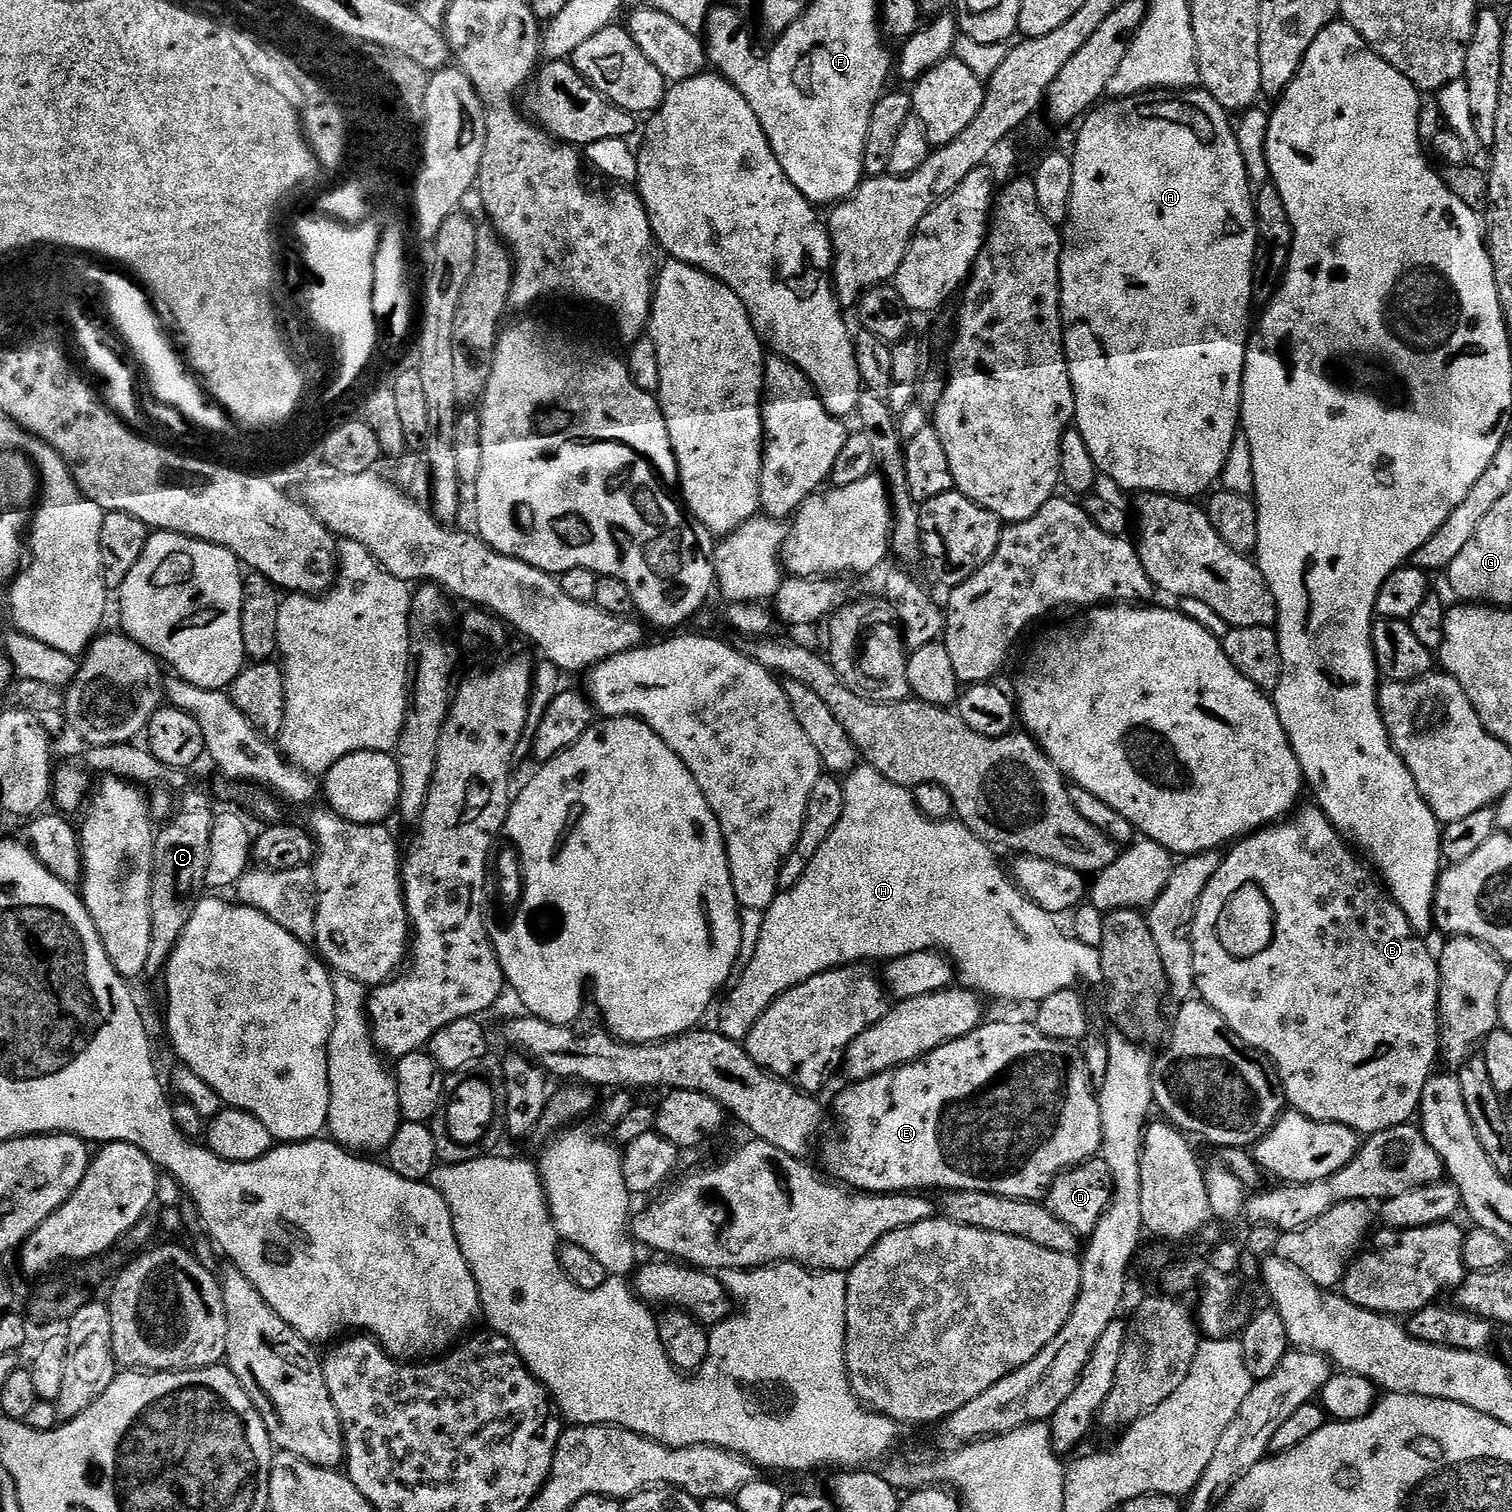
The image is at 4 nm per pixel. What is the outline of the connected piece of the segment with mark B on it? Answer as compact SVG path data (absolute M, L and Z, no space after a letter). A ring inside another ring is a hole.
M1311 806L1311 807L1312 807L1312 808L1304 808L1304 809L1302 809L1302 808L1303 808L1303 807L1301 807L1301 808L1300 808L1300 809L1299 809L1299 811L1297 811L1297 812L1296 812L1296 813L1295 813L1295 815L1293 815L1293 816L1292 816L1292 817L1291 817L1291 818L1288 818L1288 819L1285 819L1285 820L1284 820L1284 821L1283 821L1283 822L1277 822L1277 823L1275 823L1275 824L1273 824L1273 825L1271 825L1271 826L1269 826L1269 827L1267 827L1267 828L1261 828L1261 829L1259 829L1259 830L1257 830L1257 831L1255 831L1255 832L1253 832L1253 833L1251 833L1251 834L1249 834L1249 835L1247 835L1247 836L1245 836L1245 837L1243 837L1243 839L1241 839L1241 840L1240 840L1240 841L1239 841L1239 842L1236 842L1236 843L1233 843L1233 844L1232 844L1232 845L1231 845L1231 847L1229 847L1229 848L1228 848L1228 849L1227 849L1227 852L1228 852L1228 851L1229 851L1229 852L1228 852L1228 856L1227 856L1227 852L1226 852L1226 855L1225 855L1225 856L1224 856L1224 857L1223 857L1223 859L1221 859L1221 862L1220 862L1220 865L1219 865L1219 866L1218 866L1218 874L1214 874L1214 878L1210 878L1210 886L1206 886L1206 890L1205 890L1205 891L1204 891L1204 893L1203 893L1203 894L1202 894L1202 898L1201 898L1201 899L1200 899L1200 904L1199 904L1199 906L1198 906L1198 907L1197 907L1197 908L1196 908L1196 916L1195 916L1195 918L1194 918L1194 919L1193 919L1193 920L1192 920L1192 922L1191 922L1191 925L1190 925L1190 935L1191 935L1191 937L1192 937L1192 953L1193 953L1193 954L1194 954L1194 974L1195 974L1195 975L1196 975L1196 992L1197 992L1197 993L1198 993L1198 996L1199 996L1199 999L1202 999L1202 1000L1205 1000L1205 1001L1206 1001L1206 1003L1207 1003L1207 1004L1211 1004L1211 1005L1212 1005L1212 1008L1213 1008L1213 1009L1214 1009L1214 1010L1218 1010L1218 1014L1222 1014L1222 1018L1226 1018L1226 1022L1227 1022L1227 1023L1228 1023L1228 1025L1229 1025L1229 1026L1230 1026L1230 1030L1234 1030L1234 1034L1238 1034L1238 1038L1242 1038L1242 1039L1243 1039L1243 1040L1244 1040L1244 1041L1246 1041L1246 1042L1247 1042L1247 1044L1248 1044L1248 1045L1249 1045L1249 1046L1251 1046L1251 1047L1252 1047L1252 1048L1256 1048L1256 1049L1257 1049L1257 1050L1259 1050L1259 1051L1260 1051L1260 1052L1264 1052L1264 1053L1265 1053L1265 1054L1267 1054L1267 1055L1268 1055L1268 1056L1269 1056L1269 1058L1271 1058L1271 1059L1272 1059L1272 1063L1273 1063L1273 1064L1275 1064L1275 1066L1276 1066L1276 1072L1277 1072L1277 1074L1278 1074L1278 1075L1280 1075L1280 1080L1281 1080L1281 1081L1282 1081L1282 1082L1283 1082L1283 1083L1284 1083L1284 1095L1285 1095L1285 1097L1286 1097L1286 1100L1287 1100L1287 1103L1288 1103L1288 1104L1289 1104L1289 1105L1291 1105L1291 1107L1292 1107L1292 1108L1293 1108L1293 1109L1295 1109L1295 1111L1297 1111L1297 1112L1301 1112L1301 1113L1302 1113L1302 1114L1303 1114L1303 1115L1304 1115L1304 1116L1309 1116L1309 1118L1311 1118L1311 1120L1319 1120L1319 1121L1321 1121L1321 1122L1323 1122L1323 1123L1325 1123L1325 1124L1341 1124L1341 1125L1342 1125L1342 1126L1346 1126L1346 1127L1347 1127L1347 1128L1352 1128L1352 1129L1353 1129L1353 1130L1354 1130L1354 1131L1355 1131L1355 1132L1357 1132L1357 1133L1358 1133L1358 1134L1371 1134L1371 1133L1374 1133L1374 1132L1381 1132L1381 1131L1382 1131L1382 1130L1390 1130L1390 1129L1391 1129L1391 1128L1393 1128L1393 1127L1394 1127L1394 1126L1398 1126L1398 1125L1399 1125L1399 1124L1407 1124L1407 1123L1409 1123L1409 1121L1411 1121L1411 1120L1412 1120L1412 1119L1413 1119L1413 1117L1415 1117L1415 1116L1416 1116L1416 1115L1417 1115L1417 1112L1418 1112L1418 1109L1419 1109L1419 1106L1420 1106L1420 1099L1421 1099L1421 1098L1422 1098L1422 1090L1423 1090L1423 1089L1424 1089L1424 1087L1425 1087L1425 1086L1426 1086L1426 1082L1427 1082L1427 1081L1428 1081L1428 1078L1429 1078L1429 1076L1431 1076L1431 1075L1433 1075L1433 1072L1434 1072L1434 1069L1435 1069L1435 1068L1432 1068L1432 1067L1434 1067L1434 1066L1435 1066L1435 1064L1436 1064L1436 1060L1437 1060L1437 1064L1438 1064L1438 1057L1439 1057L1439 1056L1440 1056L1440 1055L1441 1055L1441 1052L1442 1052L1442 1049L1441 1049L1441 1047L1440 1047L1440 965L1439 965L1439 963L1438 963L1438 960L1437 960L1437 957L1436 957L1436 956L1435 956L1435 955L1434 955L1434 952L1431 952L1431 950L1430 950L1430 949L1428 949L1428 948L1427 948L1427 946L1426 946L1426 945L1424 945L1424 944L1423 944L1423 942L1422 942L1422 941L1420 941L1420 940L1423 940L1423 939L1421 939L1421 937L1420 937L1420 936L1419 936L1419 935L1418 935L1418 933L1416 933L1416 931L1414 931L1414 930L1413 930L1413 929L1412 929L1412 927L1411 927L1411 926L1410 926L1410 922L1409 922L1409 921L1408 921L1408 919L1407 919L1407 918L1406 918L1406 914L1402 914L1402 910L1401 910L1401 909L1400 909L1400 908L1399 908L1399 907L1398 907L1398 905L1396 905L1396 901L1395 901L1395 900L1393 900L1393 899L1392 899L1392 897L1391 897L1391 895L1389 895L1389 893L1388 893L1388 892L1387 892L1387 891L1385 891L1385 889L1384 889L1384 888L1383 888L1383 887L1382 887L1382 884L1381 884L1381 881L1380 881L1380 880L1379 880L1379 879L1377 879L1377 877L1376 877L1376 876L1375 876L1375 875L1373 875L1373 873L1372 873L1372 872L1371 872L1371 871L1369 871L1369 872L1370 872L1370 873L1368 873L1368 872L1367 872L1367 870L1366 870L1366 869L1364 869L1364 868L1363 868L1363 866L1362 866L1362 865L1360 865L1360 864L1359 864L1359 862L1358 862L1358 861L1356 861L1356 856L1357 856L1357 853L1356 853L1356 852L1355 852L1355 851L1353 851L1353 849L1352 849L1352 848L1351 848L1351 847L1349 847L1349 845L1348 845L1348 844L1347 844L1347 843L1346 843L1346 840L1345 840L1345 837L1343 837L1343 836L1341 836L1341 835L1340 835L1340 833L1339 833L1339 831L1338 831L1338 830L1337 830L1337 829L1336 829L1336 827L1335 827L1335 826L1333 826L1333 825L1332 825L1332 823L1331 823L1331 822L1330 822L1330 821L1329 821L1329 820L1328 820L1328 816L1327 816L1327 815L1326 815L1326 813L1324 813L1324 812L1323 812L1323 810L1322 810L1322 809L1320 809L1320 808L1319 808L1319 807L1318 807L1318 806ZM1252 908L1260 908L1260 909L1258 909L1258 910L1257 910L1257 912L1256 912L1256 916L1257 916L1257 918L1258 918L1258 919L1260 919L1260 920L1264 920L1264 919L1268 919L1268 920L1272 920L1272 937L1270 937L1270 938L1269 938L1269 940L1268 940L1268 941L1266 941L1266 942L1265 942L1265 944L1264 944L1264 949L1262 949L1262 950L1261 950L1261 952L1248 952L1248 951L1250 951L1250 950L1251 950L1251 948L1252 948L1252 944L1251 944L1251 942L1250 942L1250 941L1248 941L1248 939L1250 939L1250 938L1251 938L1251 936L1252 936L1252 935L1254 935L1254 934L1255 934L1255 932L1256 932L1256 928L1255 928L1255 926L1254 926L1254 925L1252 925Z

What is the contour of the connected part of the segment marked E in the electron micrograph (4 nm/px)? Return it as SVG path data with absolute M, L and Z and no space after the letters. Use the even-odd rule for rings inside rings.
M985 1022L979 1028L975 1028L970 1034L966 1034L962 1038L958 1038L954 1042L946 1042L942 1046L938 1046L938 1050L928 1052L924 1059L915 1060L909 1064L904 1064L901 1068L895 1068L889 1072L878 1074L869 1080L857 1080L847 1085L849 1088L841 1094L836 1100L836 1124L840 1127L840 1133L837 1134L836 1140L832 1140L824 1148L824 1164L828 1167L827 1175L833 1181L839 1182L841 1185L847 1186L849 1189L857 1192L871 1192L873 1194L887 1194L890 1192L916 1192L917 1190L928 1190L924 1188L940 1188L944 1192L969 1192L970 1190L978 1190L986 1194L998 1194L1006 1198L1018 1198L1019 1200L1043 1201L1048 1195L1048 1187L1056 1181L1057 1176L1061 1172L1067 1172L1070 1168L1075 1168L1078 1164L1085 1164L1086 1161L1093 1159L1101 1151L1103 1142L1102 1130L1102 1114L1099 1112L1099 1102L1097 1093L1094 1091L1092 1082L1092 1072L1086 1066L1084 1061L1084 1053L1076 1044L1067 1044L1064 1040L1051 1040L1046 1038L1046 1034L1042 1034L1035 1026L1035 1023L1028 1024L991 1024Z

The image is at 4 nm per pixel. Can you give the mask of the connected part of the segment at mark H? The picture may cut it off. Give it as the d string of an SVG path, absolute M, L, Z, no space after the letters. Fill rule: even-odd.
M861 763L855 770L843 777L844 785L844 805L842 806L842 818L838 818L838 826L834 826L834 834L822 842L818 854L806 866L806 874L798 878L794 887L781 891L774 898L774 902L764 912L764 921L762 922L762 932L759 935L757 949L754 953L753 961L750 962L749 969L742 977L734 990L726 993L724 1005L720 1008L720 1024L718 1030L726 1038L739 1040L741 1042L748 1039L750 1030L762 1018L773 1000L777 1000L786 990L806 982L823 972L831 972L834 968L843 968L859 964L861 962L872 962L868 960L880 960L887 962L897 960L900 956L908 954L918 954L919 952L939 952L946 954L950 961L959 983L969 990L975 990L985 997L997 996L1000 1000L1032 1000L1039 1002L1050 998L1050 994L1058 994L1058 990L1067 988L1076 988L1079 980L1089 980L1090 983L1101 983L1104 971L1100 965L1099 959L1084 960L1090 956L1090 950L1085 944L1080 944L1071 935L1066 934L1056 925L1057 917L1053 913L1042 910L1028 896L1025 896L1016 886L1016 881L1000 865L1000 860L995 856L993 845L986 843L985 840L979 840L966 825L961 824L959 820L953 818L950 820L931 820L918 810L916 799L909 789L898 786L890 782L878 770L874 770L869 764Z

